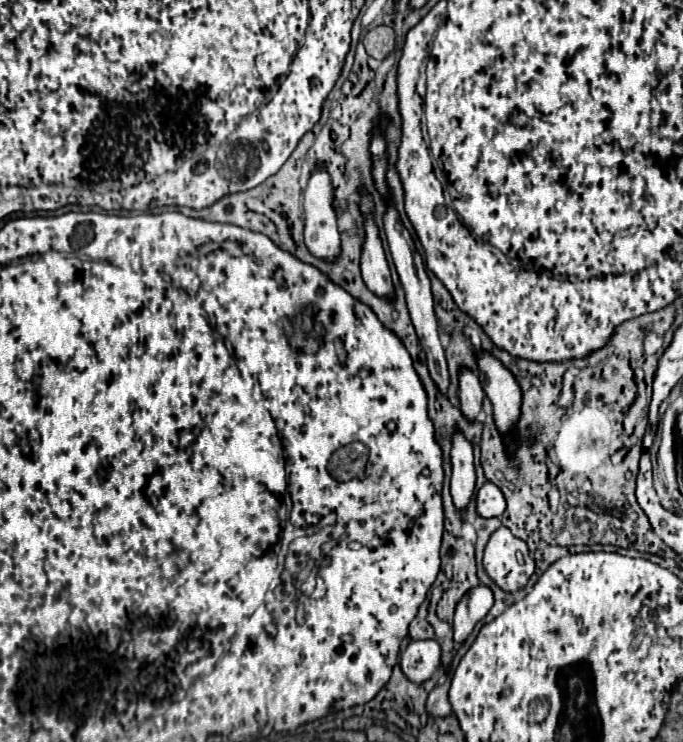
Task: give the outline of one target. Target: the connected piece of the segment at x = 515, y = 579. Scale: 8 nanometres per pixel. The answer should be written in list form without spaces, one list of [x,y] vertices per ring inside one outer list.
[[[497,528],[483,556],[483,568],[491,580],[505,592],[517,592],[525,588],[527,580],[535,570],[535,560],[531,558],[527,544],[511,534],[509,528]]]

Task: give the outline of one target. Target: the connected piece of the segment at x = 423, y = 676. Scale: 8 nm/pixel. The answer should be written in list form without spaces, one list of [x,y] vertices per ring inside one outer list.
[[[413,640],[401,654],[401,668],[411,682],[421,684],[439,668],[439,658],[441,646],[437,640]]]

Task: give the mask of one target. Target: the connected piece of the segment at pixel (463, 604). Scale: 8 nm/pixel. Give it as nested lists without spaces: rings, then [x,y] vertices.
[[[479,584],[463,594],[463,598],[457,602],[455,618],[453,618],[453,630],[455,630],[455,642],[465,642],[465,638],[471,634],[475,624],[483,620],[483,616],[493,606],[493,592]]]

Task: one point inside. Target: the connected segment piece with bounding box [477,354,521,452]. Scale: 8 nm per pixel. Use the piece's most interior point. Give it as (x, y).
(500, 387)

